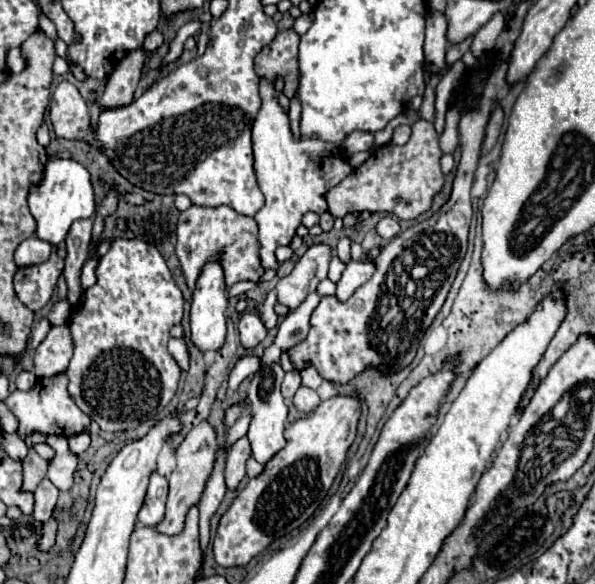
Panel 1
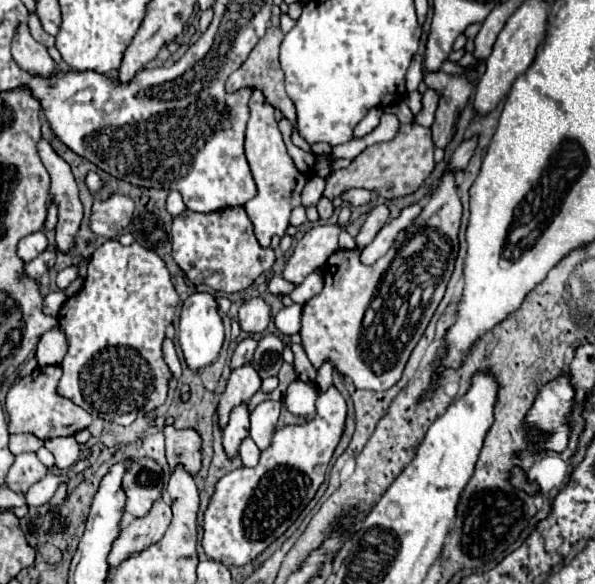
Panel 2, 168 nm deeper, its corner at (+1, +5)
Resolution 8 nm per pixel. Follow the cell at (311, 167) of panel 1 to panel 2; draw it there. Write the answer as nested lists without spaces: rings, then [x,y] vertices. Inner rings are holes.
[[[253,90],[251,100],[249,100],[249,122],[247,122],[247,132],[245,132],[245,156],[247,156],[249,168],[251,168],[253,180],[257,184],[257,196],[245,204],[245,210],[247,210],[249,218],[251,218],[253,226],[255,226],[255,236],[257,236],[261,246],[269,246],[273,236],[283,236],[285,234],[285,230],[289,226],[289,214],[291,214],[291,210],[295,206],[301,204],[301,190],[303,190],[303,186],[309,180],[307,174],[301,174],[295,168],[291,156],[287,154],[287,148],[283,144],[283,138],[281,138],[281,132],[277,128],[273,112],[275,112],[275,108],[265,102],[263,94],[259,94],[259,90]]]

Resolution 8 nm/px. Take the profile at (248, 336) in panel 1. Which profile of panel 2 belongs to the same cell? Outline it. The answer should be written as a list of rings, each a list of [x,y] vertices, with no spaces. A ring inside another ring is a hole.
[[[251,298],[239,308],[239,324],[241,324],[241,330],[245,332],[251,332],[251,334],[265,332],[269,320],[271,320],[269,306],[265,304],[263,298]]]

